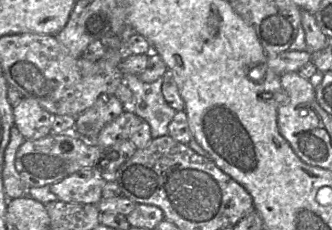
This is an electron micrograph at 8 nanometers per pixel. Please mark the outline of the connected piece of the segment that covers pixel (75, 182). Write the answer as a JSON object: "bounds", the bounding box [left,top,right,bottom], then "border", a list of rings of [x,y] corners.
{"bounds":[50,167,105,205],"border":[[[92,167],[50,185],[50,190],[63,202],[97,205],[102,199],[105,183],[101,171],[97,167]]]}

